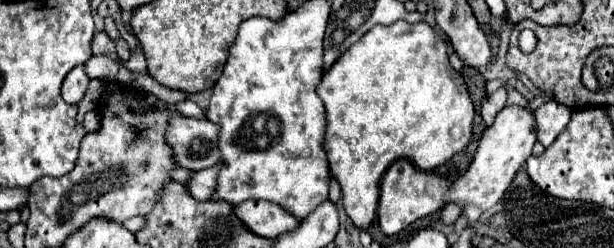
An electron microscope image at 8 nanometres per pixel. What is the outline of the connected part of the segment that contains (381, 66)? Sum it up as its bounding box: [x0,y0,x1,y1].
[317,20,475,228]

